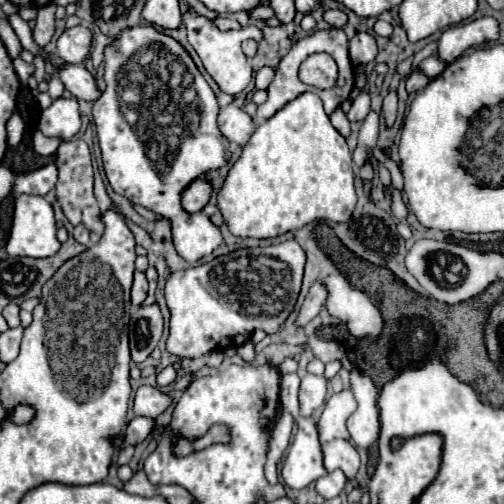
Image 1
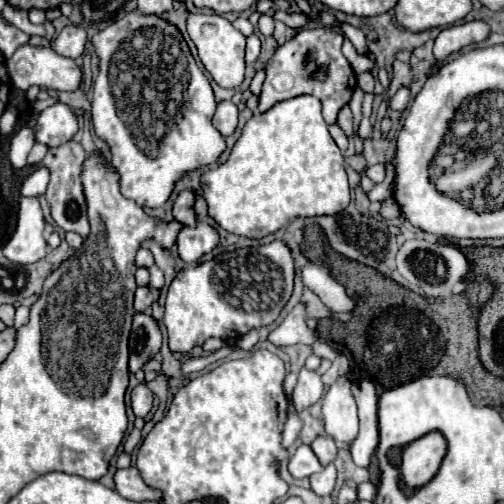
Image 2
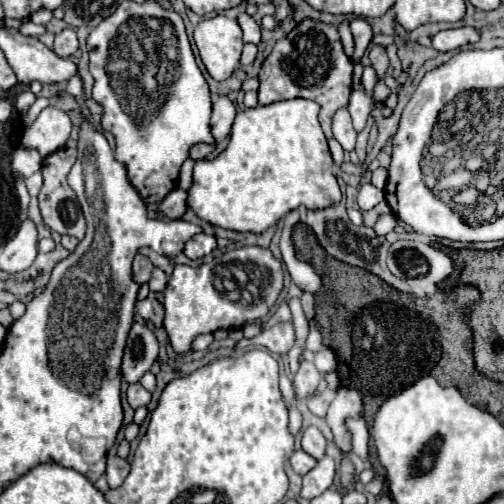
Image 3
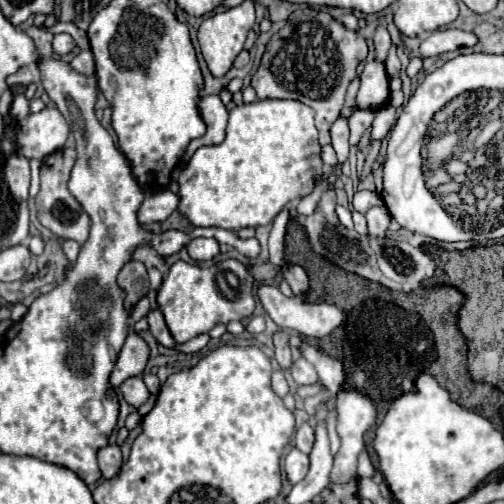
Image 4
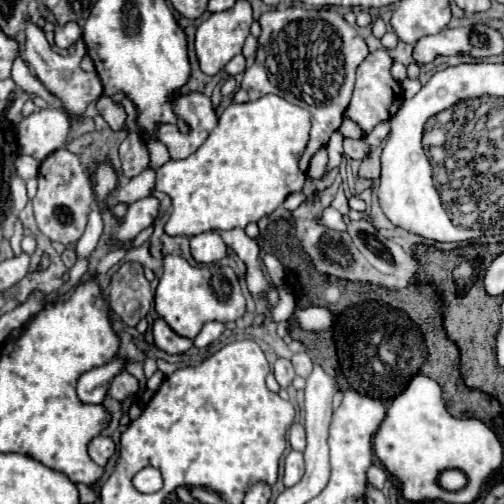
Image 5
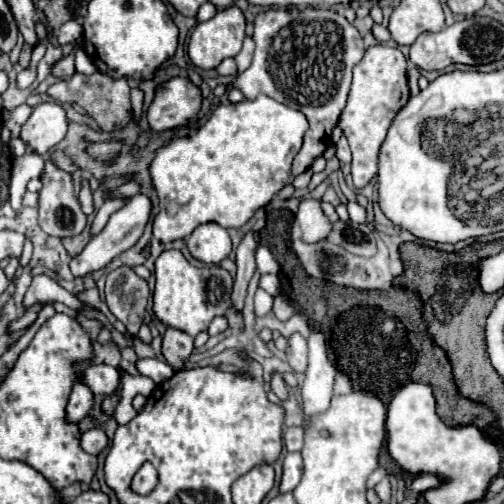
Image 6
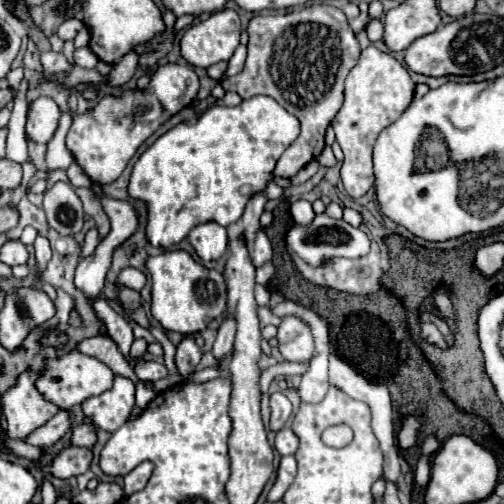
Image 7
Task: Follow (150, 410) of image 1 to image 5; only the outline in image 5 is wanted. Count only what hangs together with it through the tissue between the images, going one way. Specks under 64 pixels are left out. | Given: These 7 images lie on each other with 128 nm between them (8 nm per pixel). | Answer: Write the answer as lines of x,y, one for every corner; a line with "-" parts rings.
122,370
120,374
114,376
114,380
108,386
108,396
116,398
116,400
124,400
126,396
130,396
132,392
138,390
138,380
134,376
130,376
126,370

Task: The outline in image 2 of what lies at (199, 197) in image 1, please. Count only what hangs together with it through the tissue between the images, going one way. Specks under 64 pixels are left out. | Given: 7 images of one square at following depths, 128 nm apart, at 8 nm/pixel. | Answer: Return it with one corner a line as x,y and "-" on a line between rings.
182,190
172,204
172,216
186,226
196,226
196,214
192,206
194,206
194,194
190,190

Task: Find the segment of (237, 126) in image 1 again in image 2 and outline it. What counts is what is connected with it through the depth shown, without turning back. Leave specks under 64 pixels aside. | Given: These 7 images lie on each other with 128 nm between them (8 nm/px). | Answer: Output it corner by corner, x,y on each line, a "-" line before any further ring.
230,100
220,102
218,108
216,108
212,124
222,136
230,136
236,130
236,124
238,124
238,108
236,108
236,104
232,104

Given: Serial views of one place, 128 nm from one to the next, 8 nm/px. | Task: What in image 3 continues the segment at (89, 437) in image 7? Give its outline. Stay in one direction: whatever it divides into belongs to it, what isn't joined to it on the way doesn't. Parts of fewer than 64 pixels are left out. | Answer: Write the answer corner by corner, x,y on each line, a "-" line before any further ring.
108,454
108,462
106,462
106,478
108,478
110,488
122,486
124,478
128,476
128,472
130,472
130,464
128,464
124,458

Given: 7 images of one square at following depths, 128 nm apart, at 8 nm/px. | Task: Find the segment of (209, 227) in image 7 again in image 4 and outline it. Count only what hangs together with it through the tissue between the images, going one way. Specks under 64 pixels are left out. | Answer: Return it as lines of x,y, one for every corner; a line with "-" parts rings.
192,238
188,244
188,254
196,262
208,262
220,254
220,248
214,238

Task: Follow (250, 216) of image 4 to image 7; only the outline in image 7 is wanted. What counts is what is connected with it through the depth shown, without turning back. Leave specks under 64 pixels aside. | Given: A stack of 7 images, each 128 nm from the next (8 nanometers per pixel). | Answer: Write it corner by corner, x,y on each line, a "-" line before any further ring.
254,96
254,98
250,98
250,100
242,100
238,106
232,106
232,108
230,108
230,106
212,106
210,110
206,110
206,112
204,112
200,118
196,118
194,122
180,122
178,126
170,128
166,134
162,134
162,136
138,158
138,162
136,162
134,168
132,168
130,184
128,184
128,194
130,194
130,198
146,202
146,208
148,208
146,238
148,238
148,242
150,242
154,248
168,248
168,246
178,244
180,240
184,240
184,238
188,236
188,232
190,232
196,224
204,224
204,222
214,220
214,222
218,222
220,226
228,226
228,224
240,220
240,216
242,216
242,212
244,212
244,206
246,206
246,202
250,200
250,196
256,194
256,192
262,192
262,190
266,188
266,182
274,178
274,176
272,176
272,170
274,170
274,166
276,166
276,160
278,160
278,158
282,156
282,152
298,138
298,134
300,134
300,122
298,122
292,114
288,114
280,104
276,104
276,100
272,100
270,96

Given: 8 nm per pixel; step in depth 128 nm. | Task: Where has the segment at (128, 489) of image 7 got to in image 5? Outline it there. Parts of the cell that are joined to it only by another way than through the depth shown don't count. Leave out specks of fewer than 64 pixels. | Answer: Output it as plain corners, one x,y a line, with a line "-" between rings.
142,468
134,480
132,480
134,488
138,492
144,492
144,494
152,494
152,492
158,492
162,488
162,476
160,476
160,470
158,468

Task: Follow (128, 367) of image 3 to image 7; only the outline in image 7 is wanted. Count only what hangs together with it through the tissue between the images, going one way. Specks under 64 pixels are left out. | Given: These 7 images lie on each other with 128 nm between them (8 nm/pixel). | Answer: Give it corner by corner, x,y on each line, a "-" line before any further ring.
60,410
52,420
36,428
24,442
38,448
52,448
68,432
68,428
70,428
70,414
66,410

